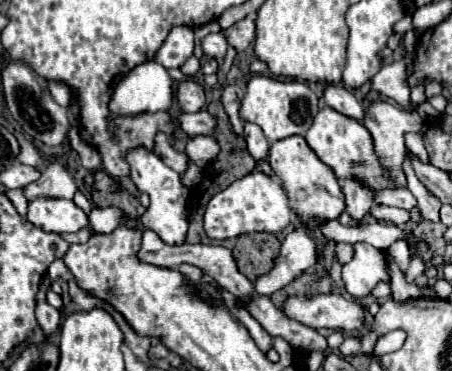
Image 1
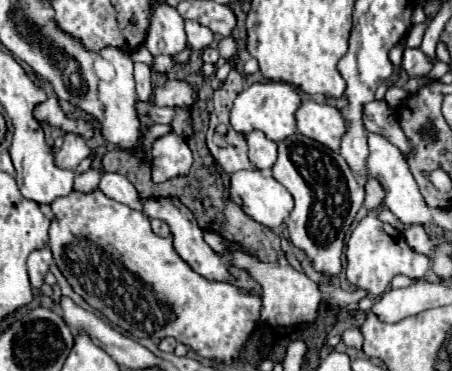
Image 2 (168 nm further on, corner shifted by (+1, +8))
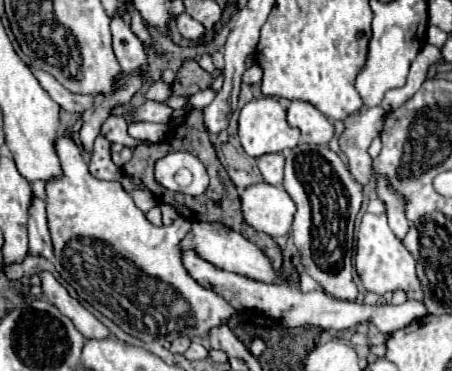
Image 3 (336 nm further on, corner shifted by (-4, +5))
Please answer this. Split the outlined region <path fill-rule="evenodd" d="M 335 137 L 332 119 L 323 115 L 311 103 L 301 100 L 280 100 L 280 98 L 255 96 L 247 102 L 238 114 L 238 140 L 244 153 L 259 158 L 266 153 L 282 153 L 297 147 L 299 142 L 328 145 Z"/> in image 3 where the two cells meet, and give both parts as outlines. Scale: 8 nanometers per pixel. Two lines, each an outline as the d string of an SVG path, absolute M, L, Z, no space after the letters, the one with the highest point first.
M255 96L247 102L238 114L238 140L244 153L253 158L259 158L266 153L282 153L297 147L300 131L291 127L287 120L287 109L280 98Z
M284 100L283 104L287 109L288 123L300 131L302 142L328 145L334 139L334 122L311 103L301 100Z

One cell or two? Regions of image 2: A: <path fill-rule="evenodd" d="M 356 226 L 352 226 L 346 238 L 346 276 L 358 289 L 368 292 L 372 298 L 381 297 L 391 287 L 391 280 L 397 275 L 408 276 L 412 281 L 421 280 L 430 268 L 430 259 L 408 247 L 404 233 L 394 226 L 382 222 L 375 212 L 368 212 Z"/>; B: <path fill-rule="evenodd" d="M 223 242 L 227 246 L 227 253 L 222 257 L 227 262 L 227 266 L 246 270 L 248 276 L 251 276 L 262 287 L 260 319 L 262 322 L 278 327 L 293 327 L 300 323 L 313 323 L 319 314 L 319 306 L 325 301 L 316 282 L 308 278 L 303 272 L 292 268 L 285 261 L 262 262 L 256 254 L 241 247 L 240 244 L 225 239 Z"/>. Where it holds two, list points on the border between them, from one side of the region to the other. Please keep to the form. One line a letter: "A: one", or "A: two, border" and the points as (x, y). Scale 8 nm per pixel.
A: one
B: one

